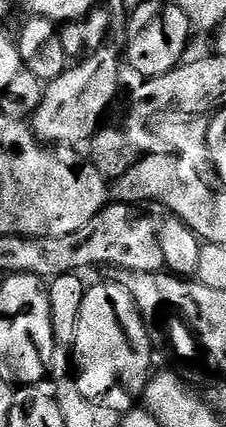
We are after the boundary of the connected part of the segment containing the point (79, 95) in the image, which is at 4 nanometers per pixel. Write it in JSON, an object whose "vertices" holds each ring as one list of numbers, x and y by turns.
{"vertices":[[104,46,72,63,61,78,46,81,41,102,29,120,35,139,48,146,79,146,82,140,90,141,100,131,99,119,110,110,119,92,119,64,121,68,120,53]]}

